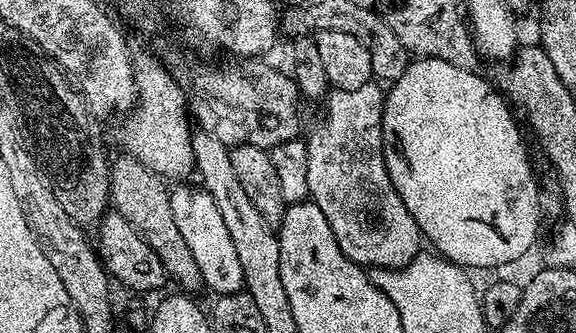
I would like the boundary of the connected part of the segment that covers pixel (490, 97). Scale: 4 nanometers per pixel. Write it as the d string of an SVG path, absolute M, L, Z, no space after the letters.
M416 58L409 63L402 78L391 81L384 97L384 113L382 114L382 138L384 139L384 161L390 174L390 182L394 182L394 190L398 190L398 198L406 202L406 210L410 210L410 218L420 227L420 235L425 241L433 244L435 251L450 264L459 264L465 270L472 268L500 268L503 264L512 264L520 260L532 248L536 240L536 231L540 228L540 192L532 181L532 168L528 165L528 152L524 149L524 140L520 137L520 128L512 117L513 109L509 101L502 95L495 83L480 77L479 71L462 70L458 66L450 66L450 62Z

